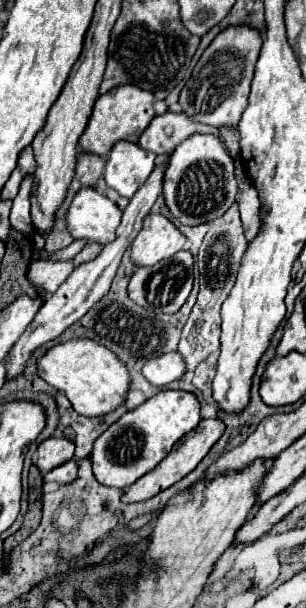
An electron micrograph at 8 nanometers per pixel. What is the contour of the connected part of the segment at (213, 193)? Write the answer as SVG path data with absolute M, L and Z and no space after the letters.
M196 133L182 141L168 157L162 195L170 213L182 225L200 225L222 217L224 211L228 211L228 207L236 201L236 193L238 185L234 179L234 161L218 137Z

